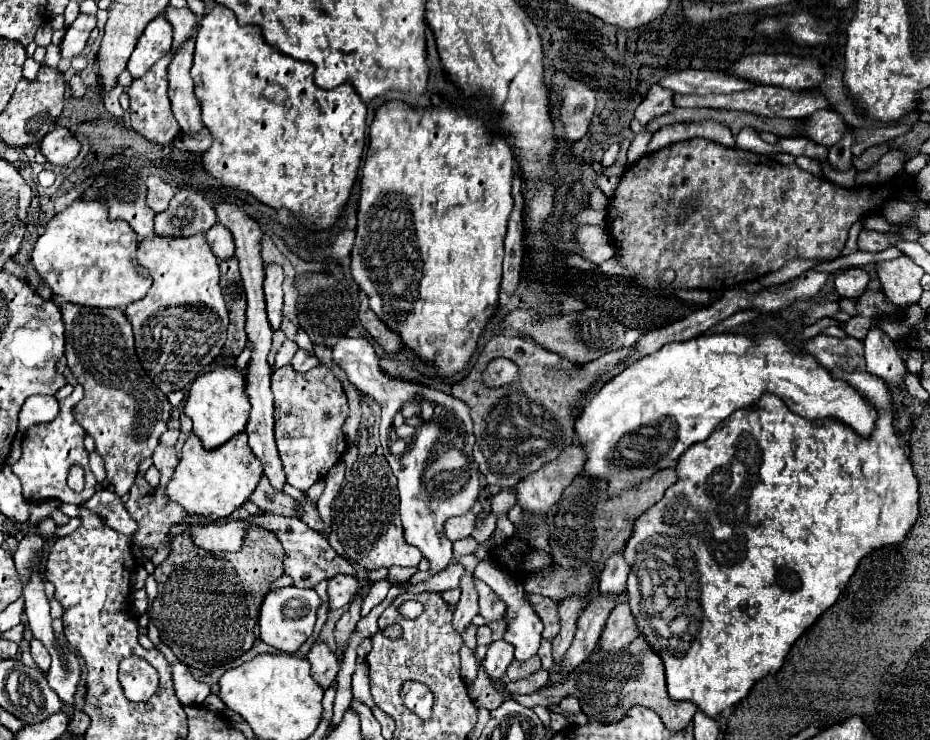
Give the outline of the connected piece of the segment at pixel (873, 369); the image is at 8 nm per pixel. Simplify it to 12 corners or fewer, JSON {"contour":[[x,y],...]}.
{"contour":[[872,328],[864,340],[868,374],[888,386],[906,366],[890,336]]}

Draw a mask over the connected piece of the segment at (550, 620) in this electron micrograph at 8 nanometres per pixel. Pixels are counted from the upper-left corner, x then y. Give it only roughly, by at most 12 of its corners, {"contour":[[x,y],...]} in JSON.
{"contour":[[528,594],[532,610],[544,624],[542,638],[560,630],[556,604],[540,594]]}

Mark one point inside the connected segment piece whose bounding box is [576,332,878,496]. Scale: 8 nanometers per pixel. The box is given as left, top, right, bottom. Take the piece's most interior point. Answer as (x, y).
(644, 419)

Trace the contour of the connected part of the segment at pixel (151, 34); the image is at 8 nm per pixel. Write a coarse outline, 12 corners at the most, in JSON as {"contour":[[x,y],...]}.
{"contour":[[162,14],[146,26],[128,60],[140,78],[170,52],[172,26]]}

